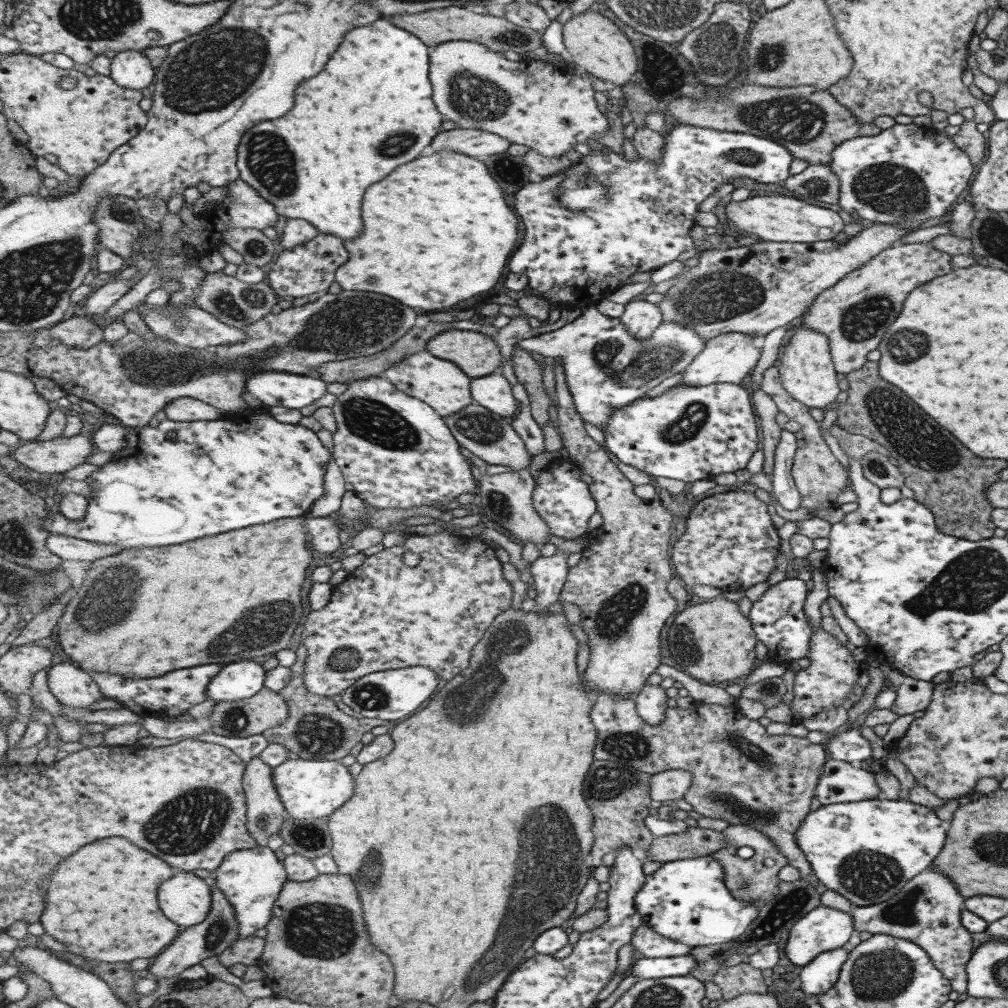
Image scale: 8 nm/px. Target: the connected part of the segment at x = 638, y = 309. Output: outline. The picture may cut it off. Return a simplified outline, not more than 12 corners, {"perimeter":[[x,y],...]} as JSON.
{"perimeter":[[637,299],[624,305],[619,320],[643,340],[662,321],[657,304]]}

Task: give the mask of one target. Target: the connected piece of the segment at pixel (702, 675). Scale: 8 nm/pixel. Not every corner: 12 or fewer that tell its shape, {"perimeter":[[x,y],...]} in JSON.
{"perimeter":[[720,596],[673,618],[668,651],[705,683],[751,672],[749,619]]}

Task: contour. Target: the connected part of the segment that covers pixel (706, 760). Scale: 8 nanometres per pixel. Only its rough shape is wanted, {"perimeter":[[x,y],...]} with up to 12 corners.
{"perimeter":[[593,697],[595,760],[690,772],[702,817],[795,844],[826,752],[693,701]]}

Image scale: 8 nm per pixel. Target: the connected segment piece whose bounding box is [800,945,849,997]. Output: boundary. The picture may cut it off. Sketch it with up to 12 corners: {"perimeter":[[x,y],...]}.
{"perimeter":[[849,945],[815,956],[800,972],[806,997],[837,980]]}

